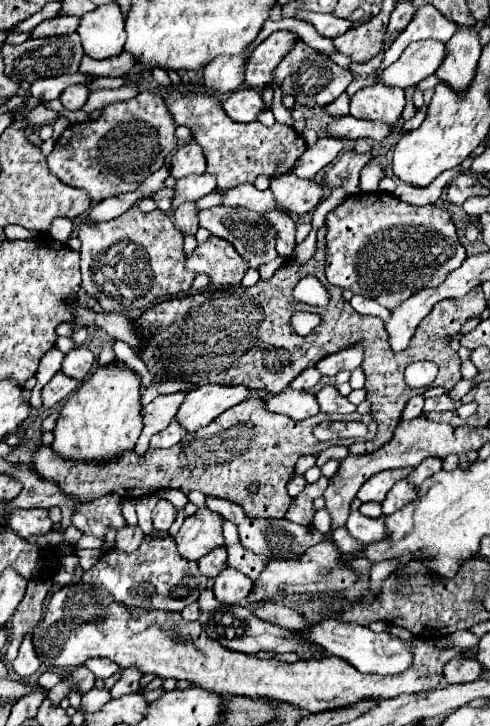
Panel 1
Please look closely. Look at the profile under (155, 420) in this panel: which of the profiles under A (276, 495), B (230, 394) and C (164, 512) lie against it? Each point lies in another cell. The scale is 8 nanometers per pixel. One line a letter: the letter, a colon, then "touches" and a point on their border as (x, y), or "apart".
A: touches (141, 454)
B: touches (180, 404)
C: apart

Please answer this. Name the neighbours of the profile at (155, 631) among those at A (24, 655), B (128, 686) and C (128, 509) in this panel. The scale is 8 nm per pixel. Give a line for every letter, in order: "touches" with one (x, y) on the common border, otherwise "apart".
A: touches (35, 650)
B: touches (132, 668)
C: apart

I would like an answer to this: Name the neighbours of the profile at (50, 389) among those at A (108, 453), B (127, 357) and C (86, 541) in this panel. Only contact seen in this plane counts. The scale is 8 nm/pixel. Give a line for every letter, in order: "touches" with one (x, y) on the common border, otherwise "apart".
A: touches (75, 390)
B: apart
C: apart

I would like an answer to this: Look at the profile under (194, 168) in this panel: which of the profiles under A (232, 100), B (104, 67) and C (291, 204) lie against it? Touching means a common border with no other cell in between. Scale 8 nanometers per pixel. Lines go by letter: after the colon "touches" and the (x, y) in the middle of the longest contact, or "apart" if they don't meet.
A: apart
B: apart
C: apart

